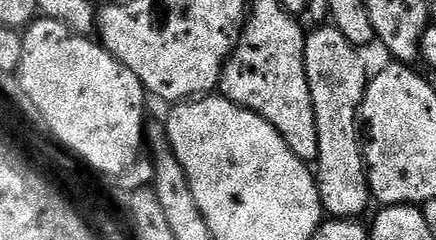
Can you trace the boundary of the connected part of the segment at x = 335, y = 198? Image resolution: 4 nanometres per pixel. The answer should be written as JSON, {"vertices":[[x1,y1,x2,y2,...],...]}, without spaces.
{"vertices":[[320,24,315,27,316,31,309,33,305,37,306,44,306,80,310,84,310,100,314,104,314,116,318,124,318,156,314,163,314,173,316,175,316,187,320,193,320,205,324,208,325,215,333,218,351,218,353,220,359,219,360,214,364,214,368,210,368,205,373,205,374,199,370,188,368,187,368,169,364,163,364,148,362,145,362,126,358,121,358,111,364,102,364,93,370,81,370,70,364,67,364,62,360,59,361,51,357,47,350,44,350,40,346,40,346,36,342,36,342,32,338,32,336,27,331,24]]}

